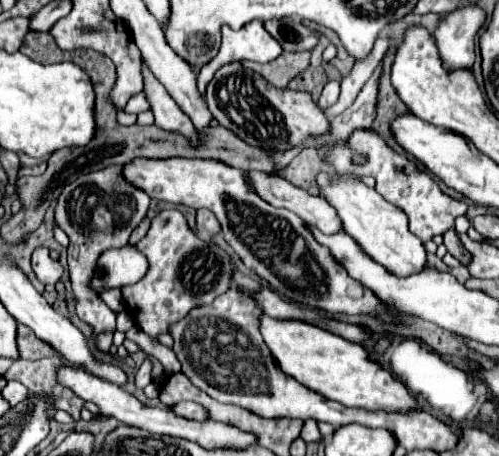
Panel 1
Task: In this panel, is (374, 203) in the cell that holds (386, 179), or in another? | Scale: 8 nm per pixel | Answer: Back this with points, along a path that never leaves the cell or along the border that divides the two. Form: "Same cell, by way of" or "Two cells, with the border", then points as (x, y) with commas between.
Two cells, with the border (374, 188), (377, 190), (377, 193), (383, 196), (383, 199), (405, 211), (408, 217), (409, 231), (412, 231), (413, 235), (416, 235), (424, 244)

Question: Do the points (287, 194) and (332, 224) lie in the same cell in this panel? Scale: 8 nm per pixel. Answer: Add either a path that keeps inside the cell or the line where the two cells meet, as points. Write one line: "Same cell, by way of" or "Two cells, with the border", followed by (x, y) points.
Same cell, by way of (311, 205)

